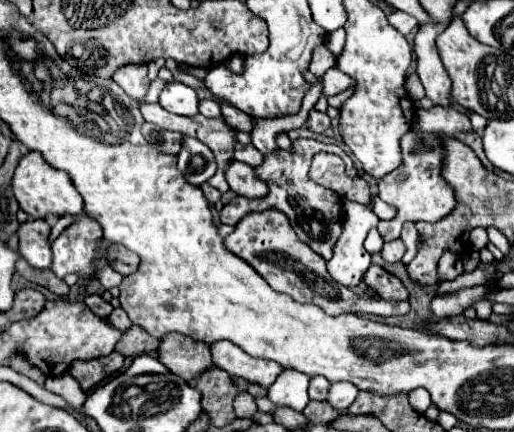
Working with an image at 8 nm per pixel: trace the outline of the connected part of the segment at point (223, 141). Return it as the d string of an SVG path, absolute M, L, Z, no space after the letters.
M141 103L139 105L141 109L141 115L143 119L149 119L149 123L155 123L167 131L177 131L177 133L183 133L183 135L189 135L189 137L195 137L199 139L201 143L207 143L207 147L211 147L215 159L217 159L218 170L207 182L209 185L219 189L221 193L225 193L229 189L227 181L225 181L225 165L229 159L233 159L233 143L235 143L235 137L233 137L233 129L223 121L223 117L217 117L217 119L205 119L201 113L193 115L193 117L181 117L181 115L173 115L173 113L167 113L163 107L159 107L159 103Z

